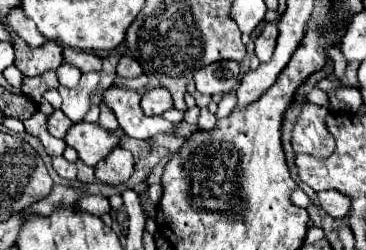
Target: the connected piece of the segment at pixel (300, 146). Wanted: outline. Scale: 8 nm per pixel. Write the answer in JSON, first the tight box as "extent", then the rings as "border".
{"extent":[292,104,336,158],"border":[[[302,104],[298,120],[292,130],[294,154],[312,154],[314,158],[328,158],[336,150],[336,140],[324,126],[324,118],[330,114],[328,108],[316,104]]]}

